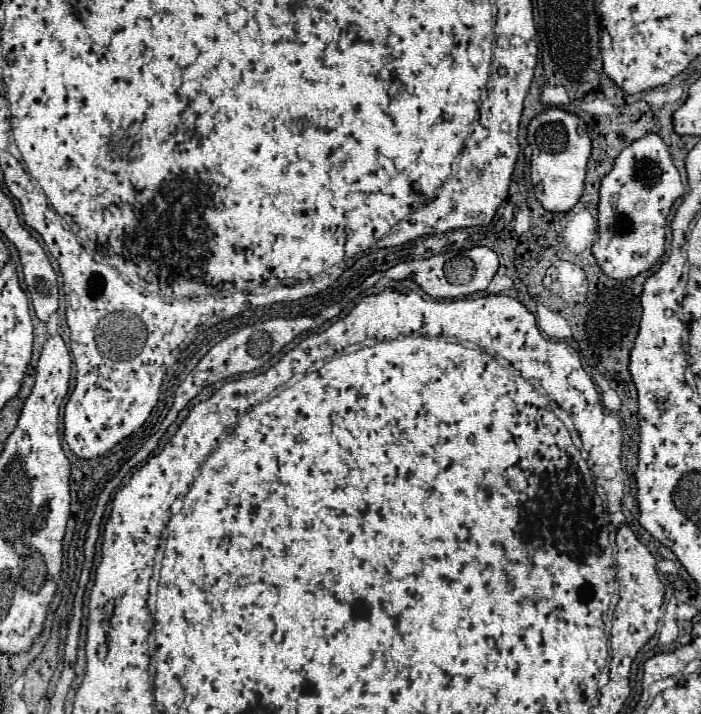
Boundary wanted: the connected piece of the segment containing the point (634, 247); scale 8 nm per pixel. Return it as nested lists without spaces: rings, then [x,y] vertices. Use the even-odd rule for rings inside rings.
[[[646,134],[620,152],[614,168],[602,178],[598,204],[598,242],[592,252],[608,278],[628,280],[650,270],[666,252],[666,218],[684,186],[670,152],[658,134]]]

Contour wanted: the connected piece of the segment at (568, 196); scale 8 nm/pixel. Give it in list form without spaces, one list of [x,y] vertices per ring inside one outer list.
[[[548,108],[530,122],[528,144],[532,146],[530,178],[534,184],[534,196],[548,212],[568,212],[582,196],[586,164],[592,152],[584,122],[560,108]]]

